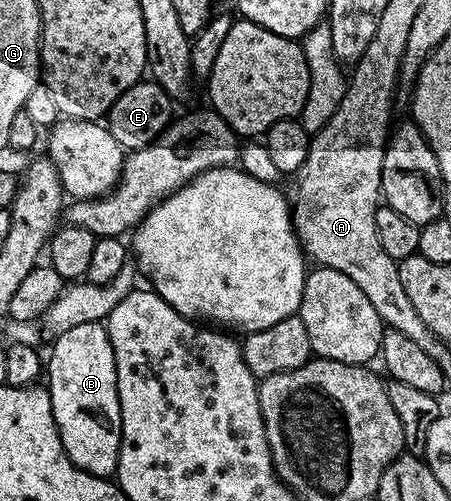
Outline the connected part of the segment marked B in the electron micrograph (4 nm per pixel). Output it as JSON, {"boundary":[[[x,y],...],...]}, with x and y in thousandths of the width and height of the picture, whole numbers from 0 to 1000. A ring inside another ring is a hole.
{"boundary":[[[202,643],[200,647],[173,647],[173,655],[155,655],[155,663],[137,663],[137,671],[129,671],[122,683],[113,685],[111,701],[115,709],[102,715],[102,754],[106,747],[106,762],[102,760],[102,776],[111,798],[115,800],[115,820],[120,822],[120,838],[124,852],[133,864],[133,876],[142,888],[142,900],[151,904],[151,914],[162,930],[182,934],[191,942],[200,942],[220,954],[239,954],[255,948],[257,928],[262,926],[262,910],[266,908],[266,864],[271,862],[271,830],[266,828],[266,800],[262,798],[262,766],[257,764],[257,721],[253,719],[253,695],[244,687],[244,671],[237,657],[224,645]]]}

